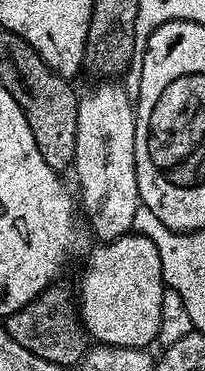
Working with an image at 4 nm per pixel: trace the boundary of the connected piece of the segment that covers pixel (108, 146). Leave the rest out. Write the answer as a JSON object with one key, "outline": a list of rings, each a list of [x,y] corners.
{"outline":[[[100,80],[97,81],[97,86],[92,86],[89,88],[88,91],[85,92],[85,94],[81,93],[79,95],[76,107],[78,108],[78,116],[76,117],[76,156],[74,159],[74,171],[76,170],[76,178],[78,181],[80,181],[80,194],[78,190],[78,198],[79,201],[82,203],[82,210],[84,213],[84,210],[86,213],[88,213],[88,222],[90,225],[92,225],[92,230],[94,233],[97,234],[98,237],[97,239],[103,240],[104,242],[112,242],[115,240],[115,238],[121,238],[124,234],[129,233],[129,231],[132,230],[132,225],[134,224],[134,212],[138,212],[138,208],[140,205],[142,205],[140,201],[140,193],[138,192],[138,176],[136,175],[136,165],[134,164],[134,132],[136,131],[136,111],[134,109],[134,102],[133,99],[130,97],[129,94],[129,99],[128,99],[128,94],[126,91],[123,90],[122,87],[119,86],[119,81],[116,80]]]}

